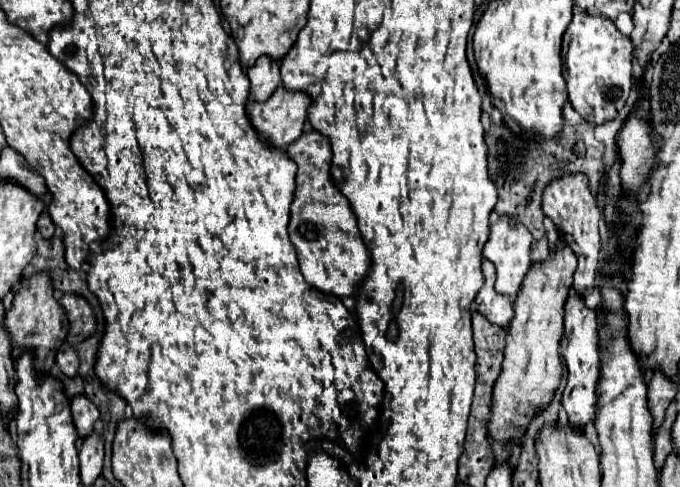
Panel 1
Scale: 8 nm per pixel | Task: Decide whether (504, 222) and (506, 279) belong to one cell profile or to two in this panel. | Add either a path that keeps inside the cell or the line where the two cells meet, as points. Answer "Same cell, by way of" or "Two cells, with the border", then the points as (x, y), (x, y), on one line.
Same cell, by way of (502, 253)

